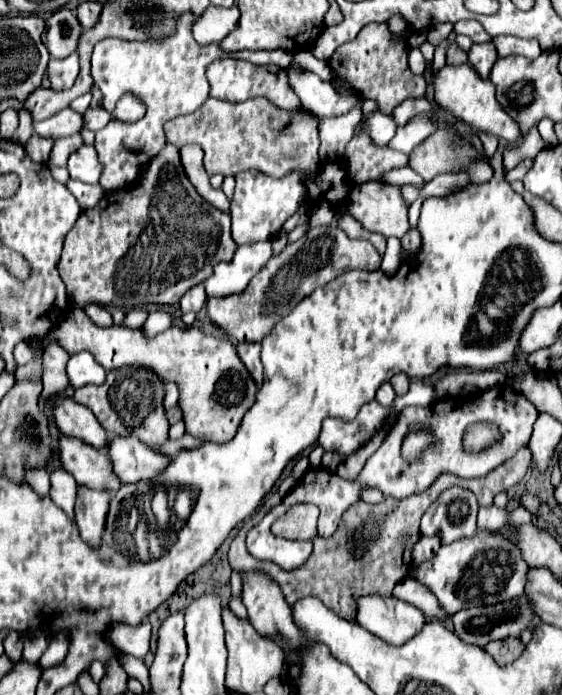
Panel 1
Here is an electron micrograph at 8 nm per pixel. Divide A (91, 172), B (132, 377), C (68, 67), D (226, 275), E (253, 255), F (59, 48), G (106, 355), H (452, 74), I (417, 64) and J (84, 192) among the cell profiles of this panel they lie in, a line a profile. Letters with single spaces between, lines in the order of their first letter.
A
B
C
D E
F
G
H
I
J

